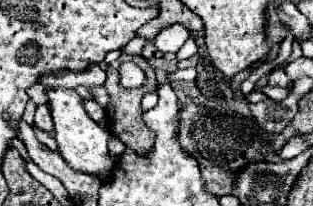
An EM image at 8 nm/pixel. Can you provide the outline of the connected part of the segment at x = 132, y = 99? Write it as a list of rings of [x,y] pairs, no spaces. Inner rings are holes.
[[[121,53],[119,59],[115,59],[113,63],[109,63],[109,67],[107,67],[107,81],[105,81],[105,83],[107,83],[109,95],[111,95],[111,103],[109,103],[109,107],[107,107],[107,117],[109,117],[107,125],[109,125],[109,131],[111,131],[113,135],[117,135],[127,147],[135,149],[137,153],[149,151],[151,145],[153,145],[153,137],[149,135],[149,129],[145,127],[145,123],[143,123],[143,119],[141,119],[141,113],[143,113],[143,111],[141,111],[141,97],[143,97],[147,91],[155,89],[155,85],[157,85],[155,69],[149,67],[149,65],[147,65],[147,59],[141,57],[141,55],[125,55],[125,53]],[[125,61],[133,61],[133,63],[141,65],[141,69],[143,69],[143,73],[145,73],[145,83],[143,83],[141,87],[127,89],[127,87],[123,87],[123,85],[119,83],[119,79],[121,79],[121,77],[119,77],[119,67],[121,67],[121,63],[125,63]]]

